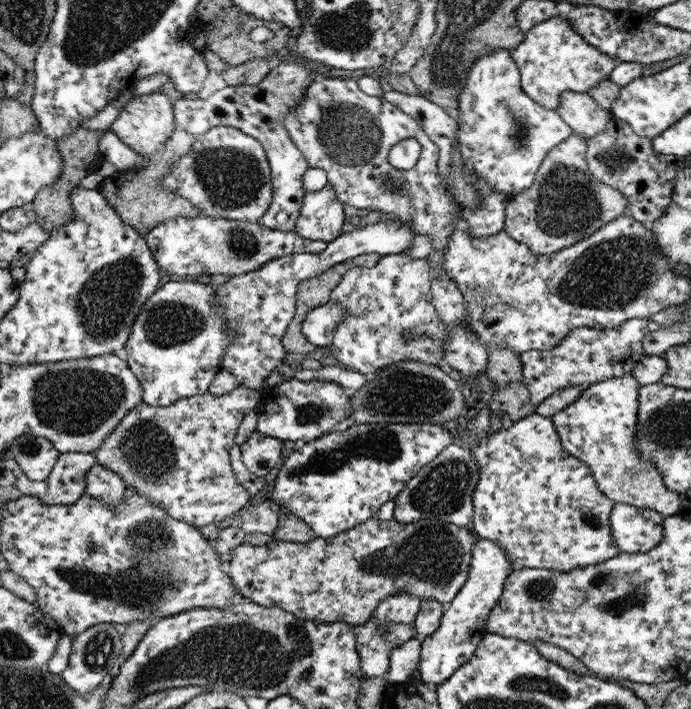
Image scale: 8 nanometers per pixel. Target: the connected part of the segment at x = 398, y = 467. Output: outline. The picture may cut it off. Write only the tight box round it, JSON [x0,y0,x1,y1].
[265,423,452,538]

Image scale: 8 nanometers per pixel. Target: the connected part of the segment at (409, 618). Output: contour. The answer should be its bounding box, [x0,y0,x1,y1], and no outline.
[373,593,421,633]

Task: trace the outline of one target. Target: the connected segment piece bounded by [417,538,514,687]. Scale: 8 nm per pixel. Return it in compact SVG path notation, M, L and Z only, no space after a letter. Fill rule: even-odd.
M488 538L479 539L471 552L471 567L468 578L458 594L443 607L440 626L421 641L421 660L418 678L429 686L436 686L448 680L454 672L472 658L480 639L487 635L486 618L501 597L506 577L513 566L503 548Z

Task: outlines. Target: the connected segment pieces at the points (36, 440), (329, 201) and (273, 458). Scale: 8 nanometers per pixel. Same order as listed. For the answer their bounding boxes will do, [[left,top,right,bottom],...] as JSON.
[[9,434,59,481],[294,185,346,244],[240,431,283,478]]

